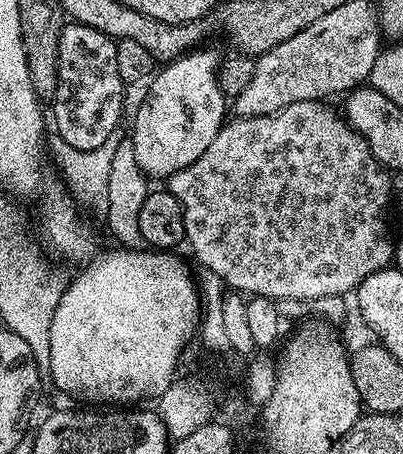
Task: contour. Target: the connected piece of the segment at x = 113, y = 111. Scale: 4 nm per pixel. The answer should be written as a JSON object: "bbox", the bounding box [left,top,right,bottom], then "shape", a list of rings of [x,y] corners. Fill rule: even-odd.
{"bbox":[51,22,127,150],"shape":[[[69,22],[62,27],[59,34],[59,62],[57,63],[57,89],[51,101],[53,107],[53,116],[51,112],[51,120],[57,123],[55,128],[56,135],[63,138],[63,142],[67,142],[67,146],[75,146],[75,150],[95,150],[95,146],[103,146],[103,142],[107,142],[107,138],[111,138],[111,130],[115,130],[122,123],[121,111],[125,108],[125,92],[127,85],[119,78],[119,65],[115,63],[115,54],[117,53],[117,45],[110,36],[104,36],[99,30],[91,30],[86,24],[78,24]]]}

